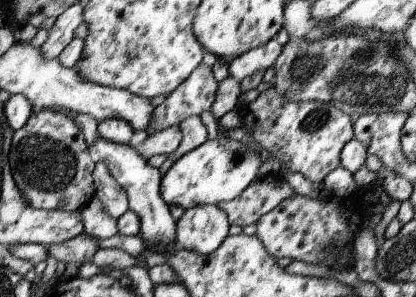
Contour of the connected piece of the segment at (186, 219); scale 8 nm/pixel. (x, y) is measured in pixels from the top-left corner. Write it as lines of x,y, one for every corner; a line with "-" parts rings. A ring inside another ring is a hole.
216,205
186,210
176,224
176,245
203,256
213,254
224,243
231,227
227,215

